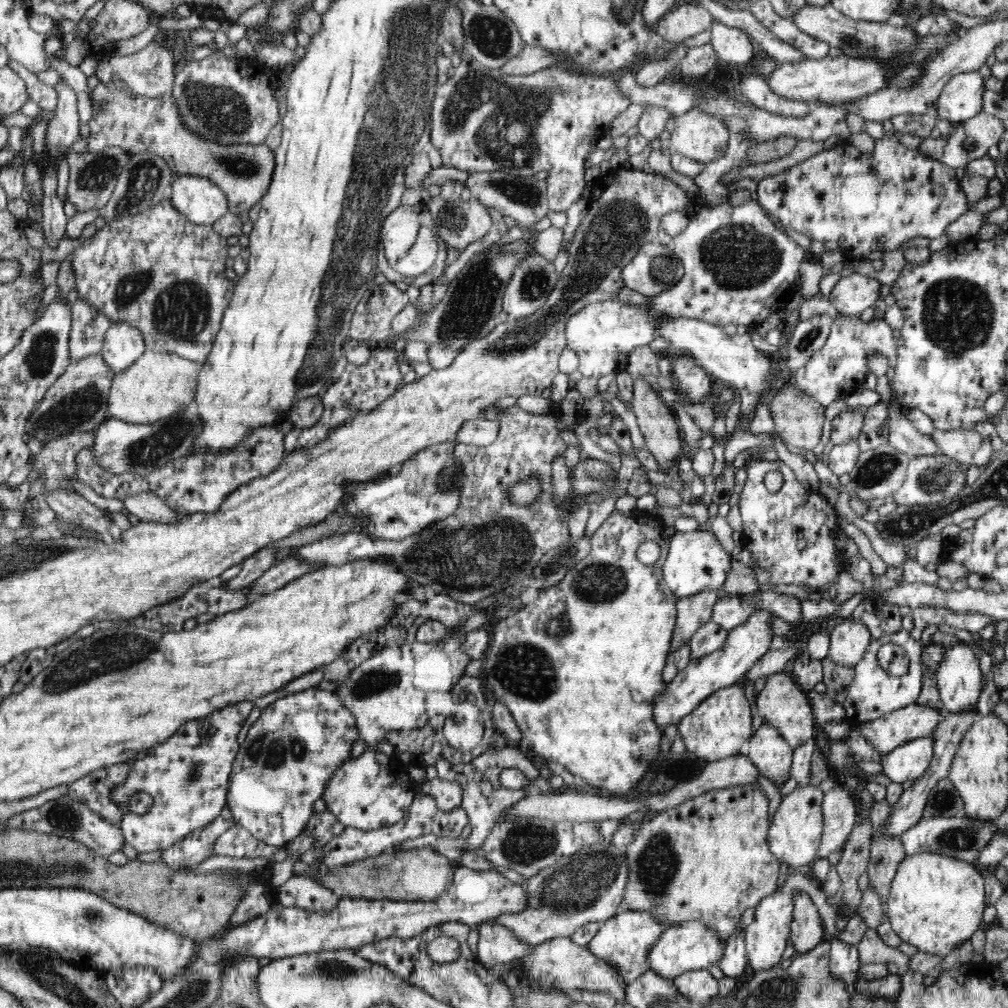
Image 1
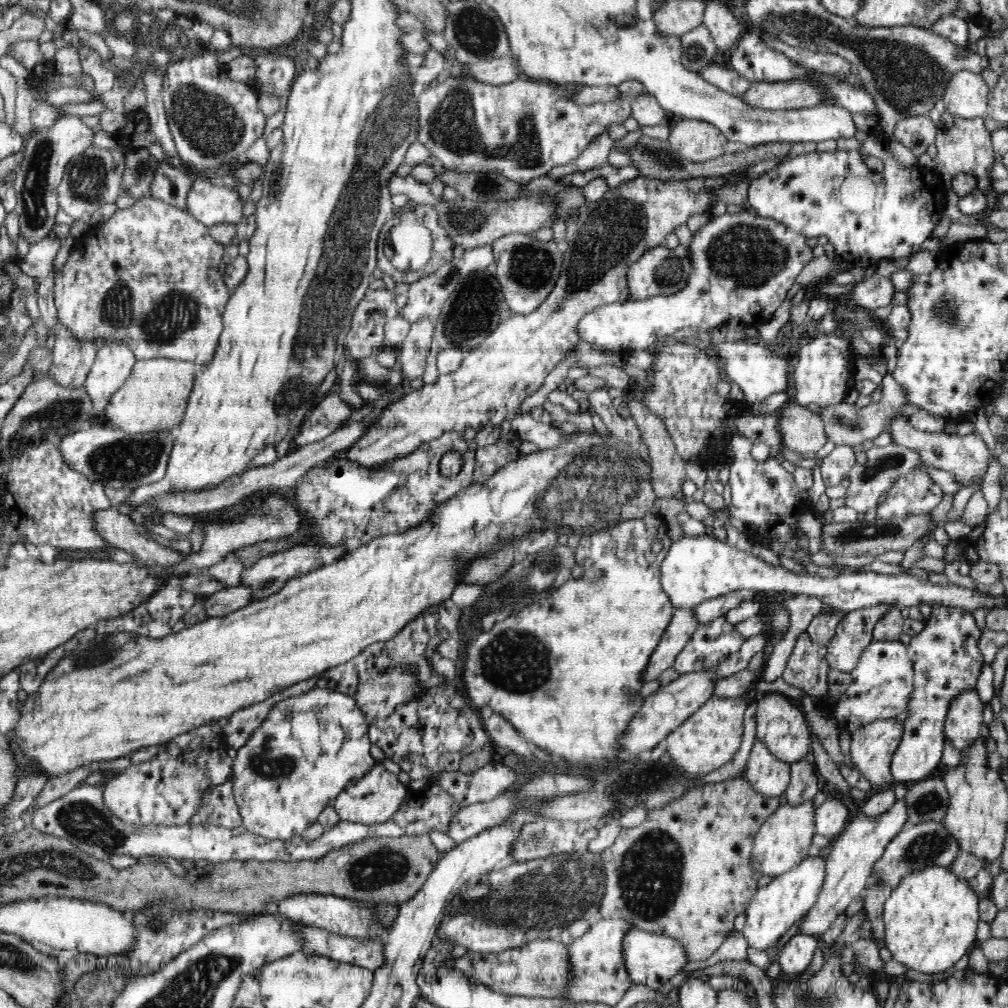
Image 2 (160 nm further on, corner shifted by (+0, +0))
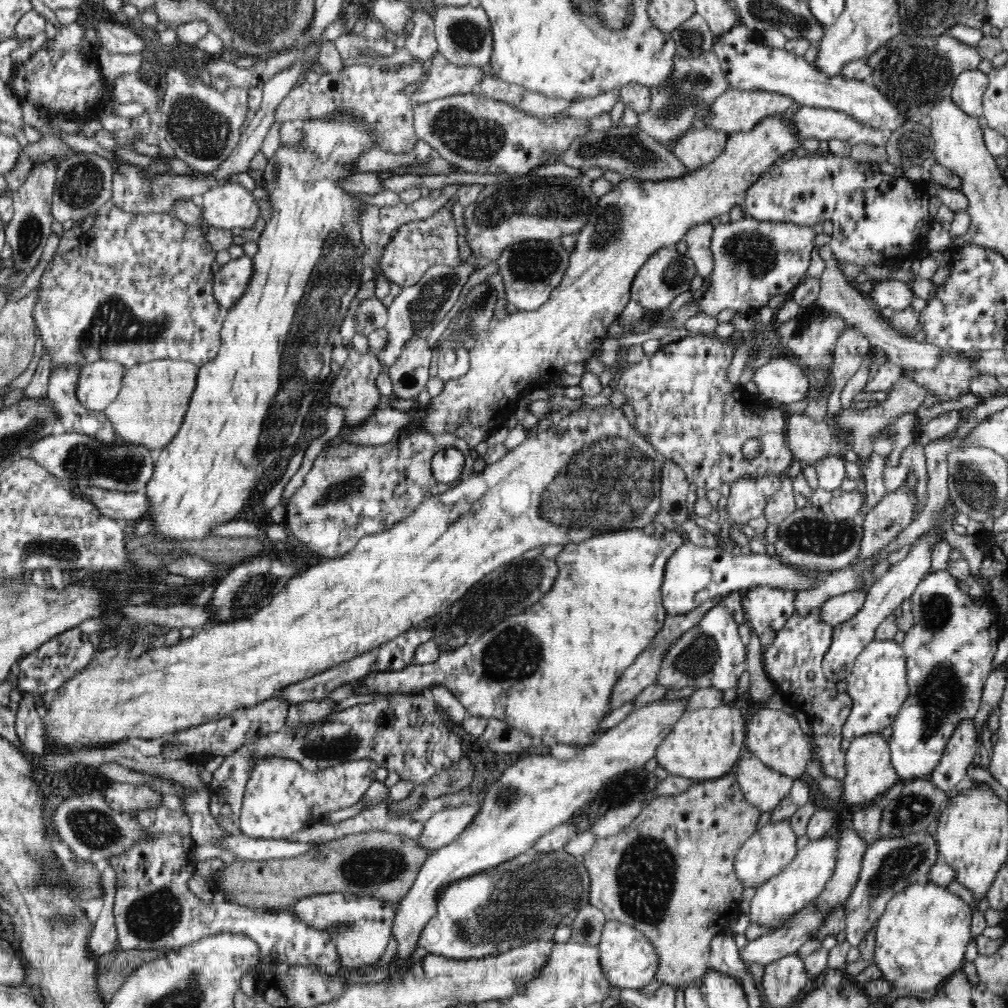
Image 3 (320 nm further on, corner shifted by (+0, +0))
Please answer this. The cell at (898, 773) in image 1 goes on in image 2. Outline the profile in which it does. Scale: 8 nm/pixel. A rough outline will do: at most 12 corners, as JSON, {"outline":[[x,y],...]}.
{"outline":[[932,605],[911,636],[898,784],[940,764],[950,702],[985,664],[970,611]]}

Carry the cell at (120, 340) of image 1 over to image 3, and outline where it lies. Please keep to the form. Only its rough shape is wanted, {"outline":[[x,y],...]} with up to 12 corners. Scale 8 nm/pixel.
{"outline":[[110,358],[80,370],[75,396],[102,412],[116,400],[127,367]]}

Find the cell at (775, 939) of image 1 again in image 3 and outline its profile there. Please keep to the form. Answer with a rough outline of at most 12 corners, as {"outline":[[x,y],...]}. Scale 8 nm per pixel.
{"outline":[[838,834],[800,848],[761,884],[750,923],[771,927],[812,903],[832,878]]}

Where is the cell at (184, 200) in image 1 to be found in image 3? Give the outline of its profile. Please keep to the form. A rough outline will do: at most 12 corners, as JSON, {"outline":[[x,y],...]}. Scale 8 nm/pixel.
{"outline":[[238,182],[198,200],[205,224],[251,229],[261,203]]}

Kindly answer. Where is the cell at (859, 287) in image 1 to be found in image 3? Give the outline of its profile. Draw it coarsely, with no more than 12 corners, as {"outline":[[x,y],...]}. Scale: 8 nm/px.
{"outline":[[884,280],[867,297],[877,309],[912,307],[909,284]]}

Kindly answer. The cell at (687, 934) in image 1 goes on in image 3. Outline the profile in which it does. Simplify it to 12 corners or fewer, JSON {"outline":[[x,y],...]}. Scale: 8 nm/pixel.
{"outline":[[606,921],[597,947],[612,989],[654,982],[646,934]]}

